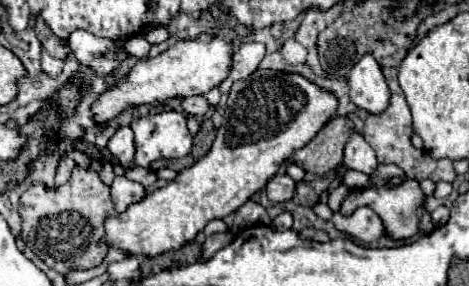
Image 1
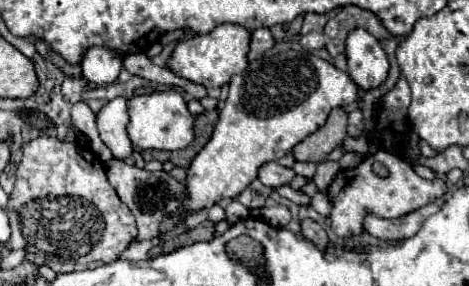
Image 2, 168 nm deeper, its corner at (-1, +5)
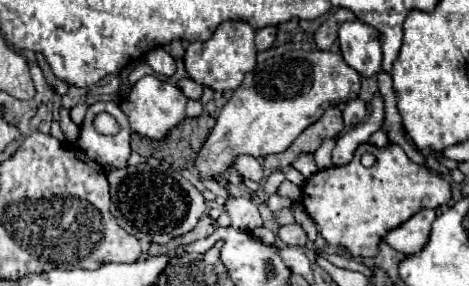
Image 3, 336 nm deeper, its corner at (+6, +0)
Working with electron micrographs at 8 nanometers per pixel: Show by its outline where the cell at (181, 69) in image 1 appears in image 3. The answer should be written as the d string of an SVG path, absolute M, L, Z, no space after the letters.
M226 20L222 22L210 40L206 42L192 42L184 56L186 72L192 80L202 86L208 86L216 92L234 92L242 78L256 68L256 44L254 44L256 30L242 20Z

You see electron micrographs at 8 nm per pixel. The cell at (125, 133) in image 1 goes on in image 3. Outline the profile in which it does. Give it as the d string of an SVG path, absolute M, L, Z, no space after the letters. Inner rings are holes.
M96 102L88 108L86 118L80 126L80 136L78 136L78 146L88 154L90 160L96 160L100 166L114 166L114 168L124 168L128 158L130 158L130 124L124 112L116 102ZM108 112L112 114L118 124L120 132L116 136L102 136L94 130L92 120L96 114Z

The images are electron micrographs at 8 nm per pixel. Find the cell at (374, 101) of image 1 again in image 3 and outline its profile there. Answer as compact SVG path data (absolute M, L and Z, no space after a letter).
M360 20L344 22L340 26L340 50L346 64L358 70L362 76L372 76L380 72L380 34L370 24Z

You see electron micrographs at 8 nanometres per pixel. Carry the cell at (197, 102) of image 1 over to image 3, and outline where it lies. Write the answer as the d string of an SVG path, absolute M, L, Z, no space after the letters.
M182 78L182 80L178 82L178 86L180 86L180 90L182 90L188 98L200 100L200 96L202 96L202 86L196 84L192 78Z

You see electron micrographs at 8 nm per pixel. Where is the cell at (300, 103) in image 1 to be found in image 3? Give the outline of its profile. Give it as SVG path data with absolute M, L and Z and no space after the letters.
M294 50L266 60L264 66L248 72L220 110L216 126L204 142L196 166L204 176L214 178L232 166L238 154L264 158L284 152L304 128L314 124L330 104L342 104L358 96L360 74L344 64L334 50Z

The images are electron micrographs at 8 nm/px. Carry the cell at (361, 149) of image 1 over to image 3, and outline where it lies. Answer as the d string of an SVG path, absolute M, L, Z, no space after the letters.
M362 98L350 100L344 106L344 124L346 124L346 128L352 128L352 124L360 124L366 114L368 114L368 106Z

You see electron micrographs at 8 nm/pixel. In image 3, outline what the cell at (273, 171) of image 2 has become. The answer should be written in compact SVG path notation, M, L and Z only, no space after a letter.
M236 156L236 160L234 160L232 166L238 170L240 176L250 178L254 182L260 182L264 178L262 166L260 166L260 162L254 156Z

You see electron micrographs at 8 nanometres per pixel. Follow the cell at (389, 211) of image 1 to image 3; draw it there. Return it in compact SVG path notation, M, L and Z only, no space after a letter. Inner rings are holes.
M368 142L360 144L350 164L318 170L302 186L302 204L316 222L320 236L332 246L346 248L354 258L374 258L378 244L392 228L398 228L422 208L448 204L450 198L450 184L414 164L398 144L388 144L386 148L376 148ZM364 152L376 156L372 168L360 164Z

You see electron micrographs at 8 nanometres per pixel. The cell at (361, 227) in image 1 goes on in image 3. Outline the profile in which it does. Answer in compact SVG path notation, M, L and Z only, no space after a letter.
M424 208L418 214L414 214L408 222L404 222L396 230L392 230L384 240L398 252L418 254L424 248L424 244L428 242L434 218L436 218L436 210Z

